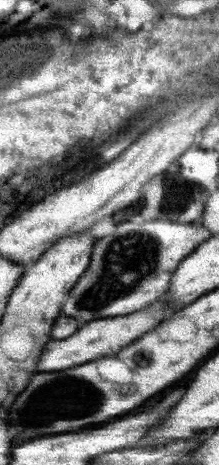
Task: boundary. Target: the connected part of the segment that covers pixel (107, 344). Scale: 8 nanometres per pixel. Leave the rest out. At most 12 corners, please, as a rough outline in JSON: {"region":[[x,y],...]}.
{"region":[[157,301],[49,341],[37,373],[113,357],[173,311]]}

